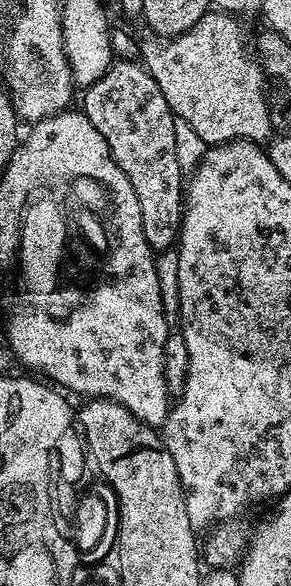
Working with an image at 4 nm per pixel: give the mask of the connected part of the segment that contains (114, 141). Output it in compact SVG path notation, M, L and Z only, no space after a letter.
M113 60L112 68L107 69L93 85L83 90L84 105L82 112L94 127L98 127L102 139L110 147L112 157L126 171L126 179L134 186L134 195L138 195L138 207L142 207L142 235L154 251L168 251L180 240L180 224L184 222L184 199L186 196L186 177L178 167L178 151L174 148L175 115L170 103L162 96L158 83L148 74L139 60Z

